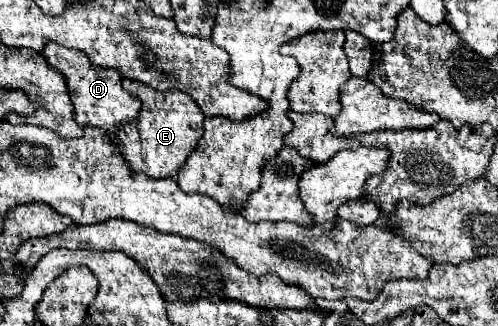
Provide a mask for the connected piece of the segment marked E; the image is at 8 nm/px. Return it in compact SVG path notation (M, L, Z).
M124 78L122 82L126 92L142 100L142 110L140 110L140 120L124 128L124 136L120 136L120 144L124 144L124 148L120 150L120 154L126 158L126 162L132 168L136 168L136 172L144 172L152 178L160 178L162 174L172 174L176 178L176 172L182 168L192 148L196 148L204 132L202 130L204 114L200 106L188 94L176 88L158 92L138 80Z

